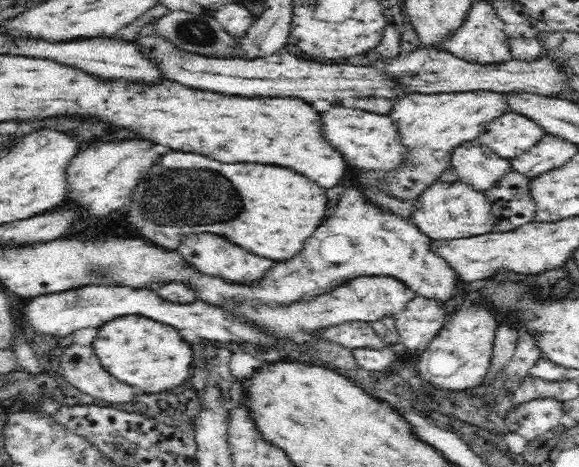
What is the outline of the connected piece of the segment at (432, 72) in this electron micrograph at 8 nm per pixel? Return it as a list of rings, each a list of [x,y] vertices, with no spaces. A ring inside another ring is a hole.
[[[416,50],[408,58],[400,60],[396,58],[388,70],[404,80],[410,90],[418,92],[476,92],[476,90],[488,90],[488,92],[512,92],[512,90],[534,90],[540,94],[554,94],[560,90],[561,73],[546,56],[528,60],[511,58],[501,65],[470,64],[460,58],[454,58],[452,54],[432,54],[428,50]]]

